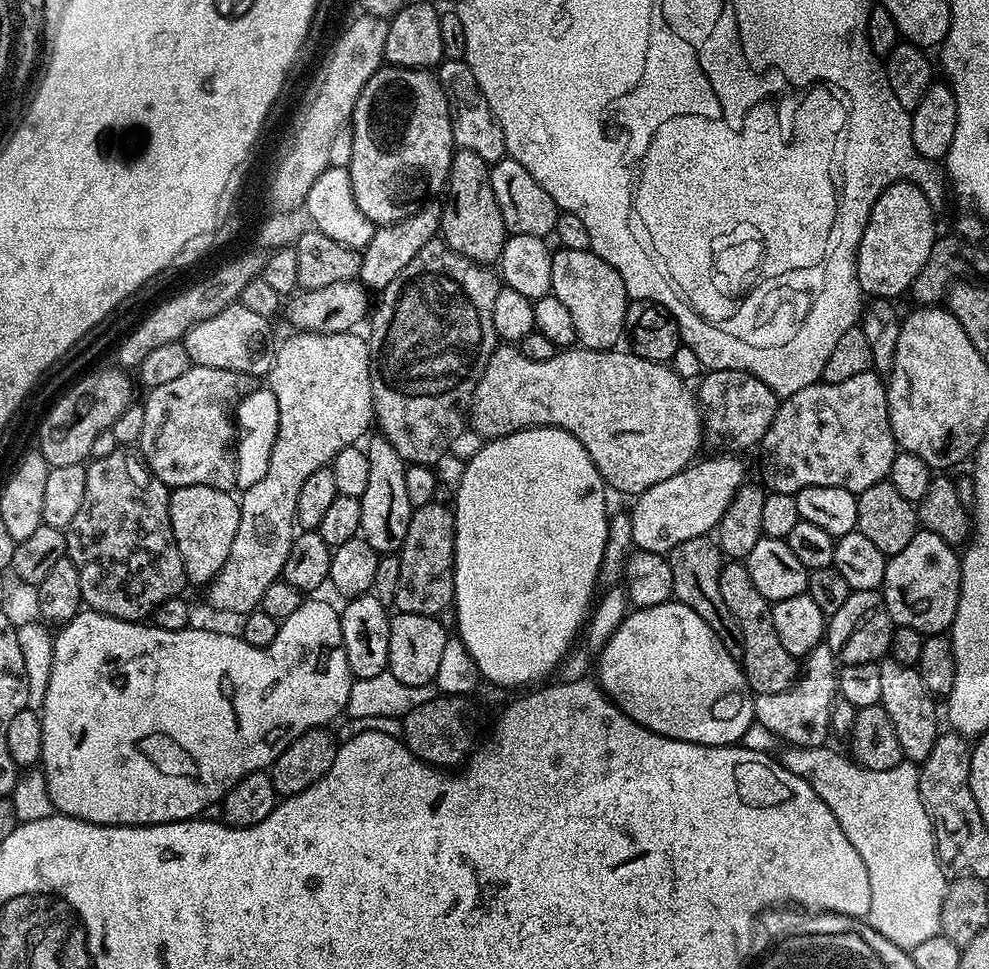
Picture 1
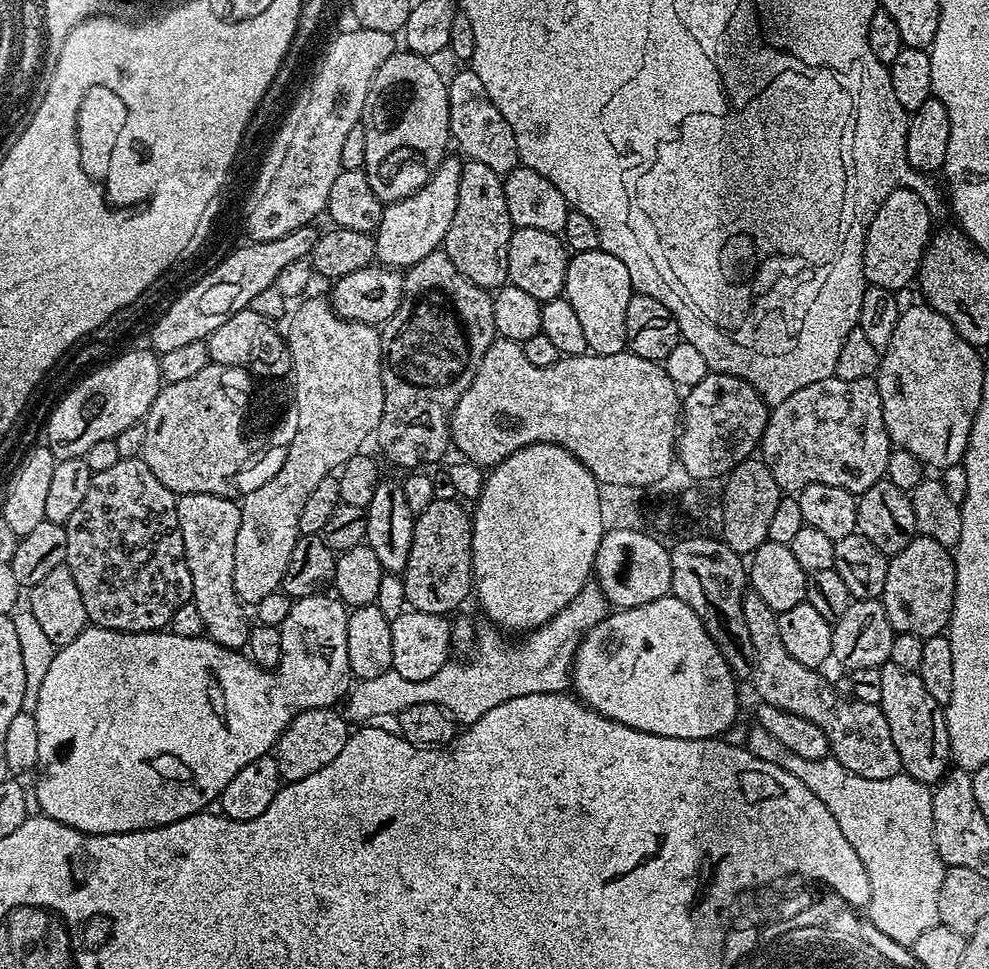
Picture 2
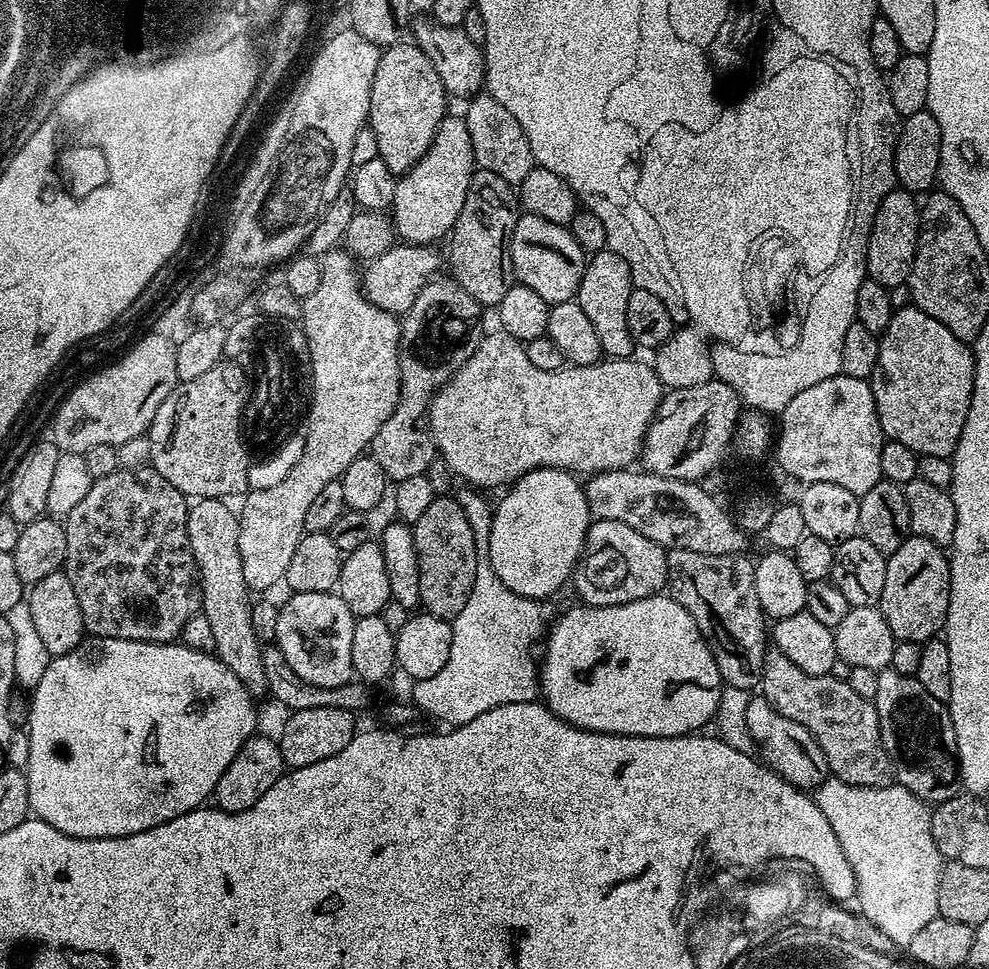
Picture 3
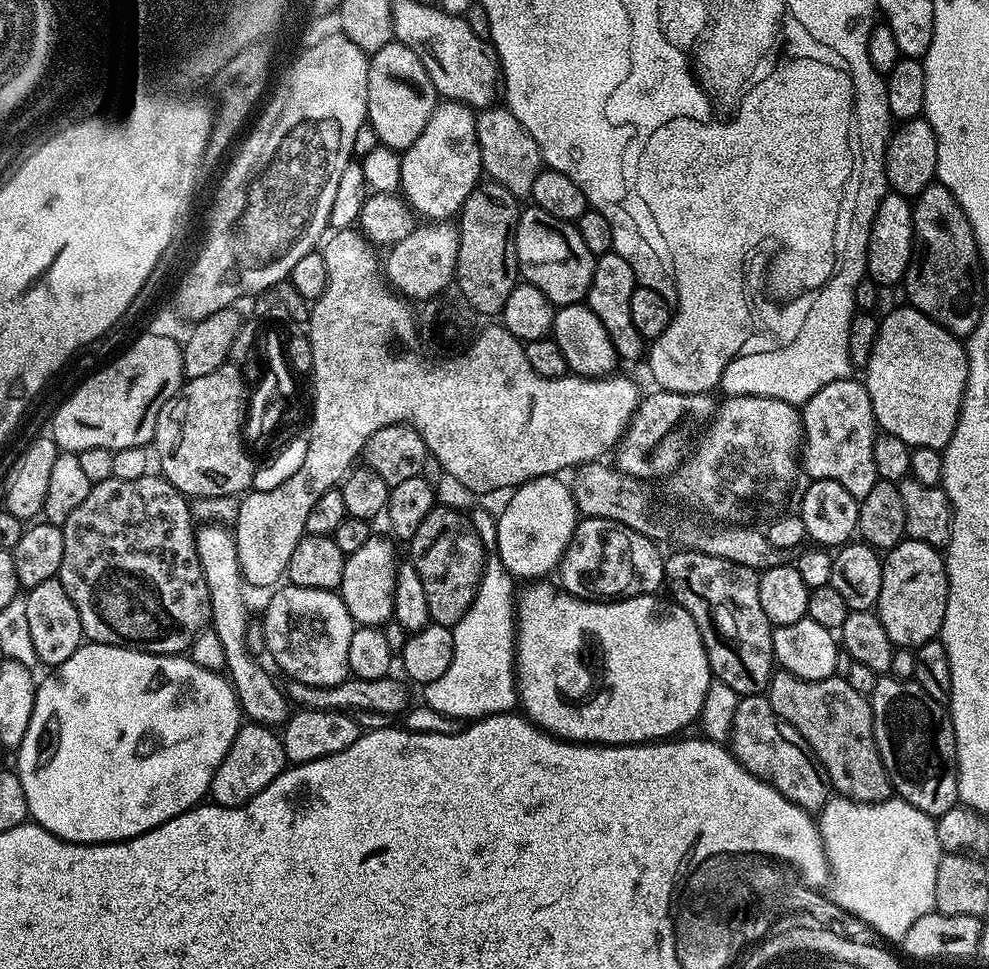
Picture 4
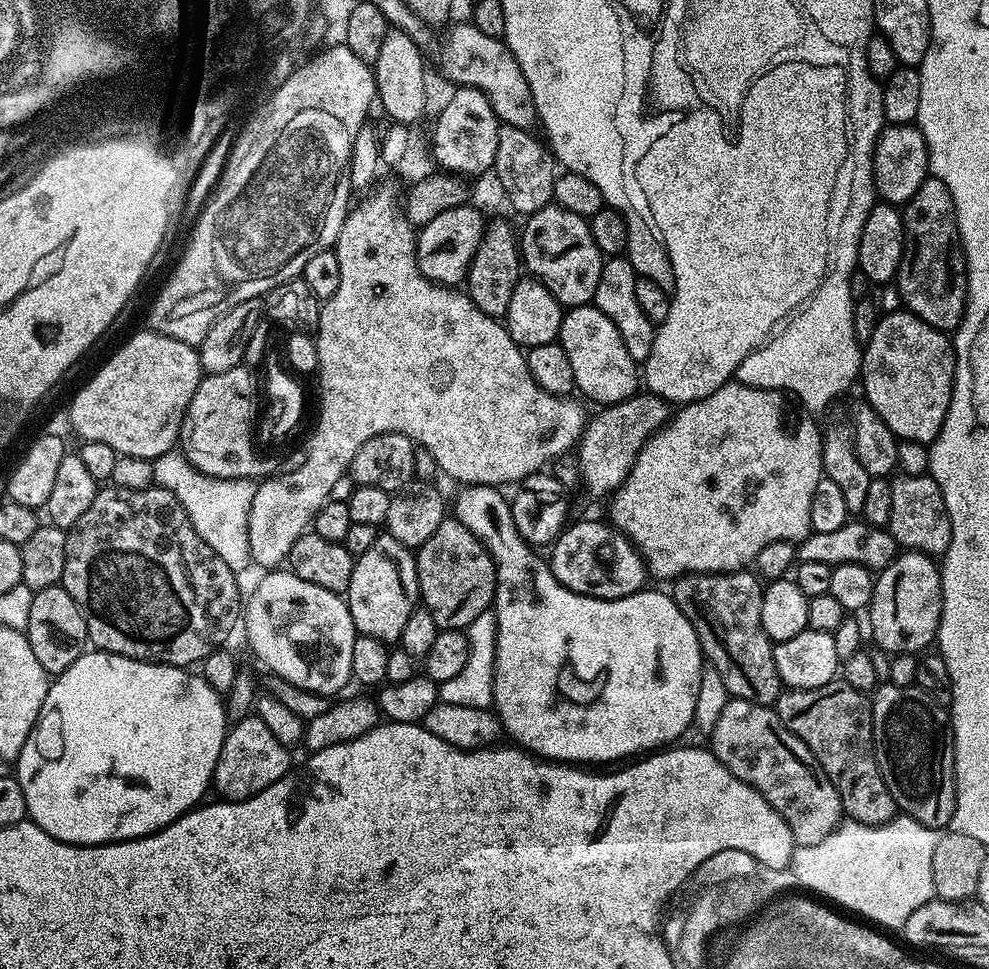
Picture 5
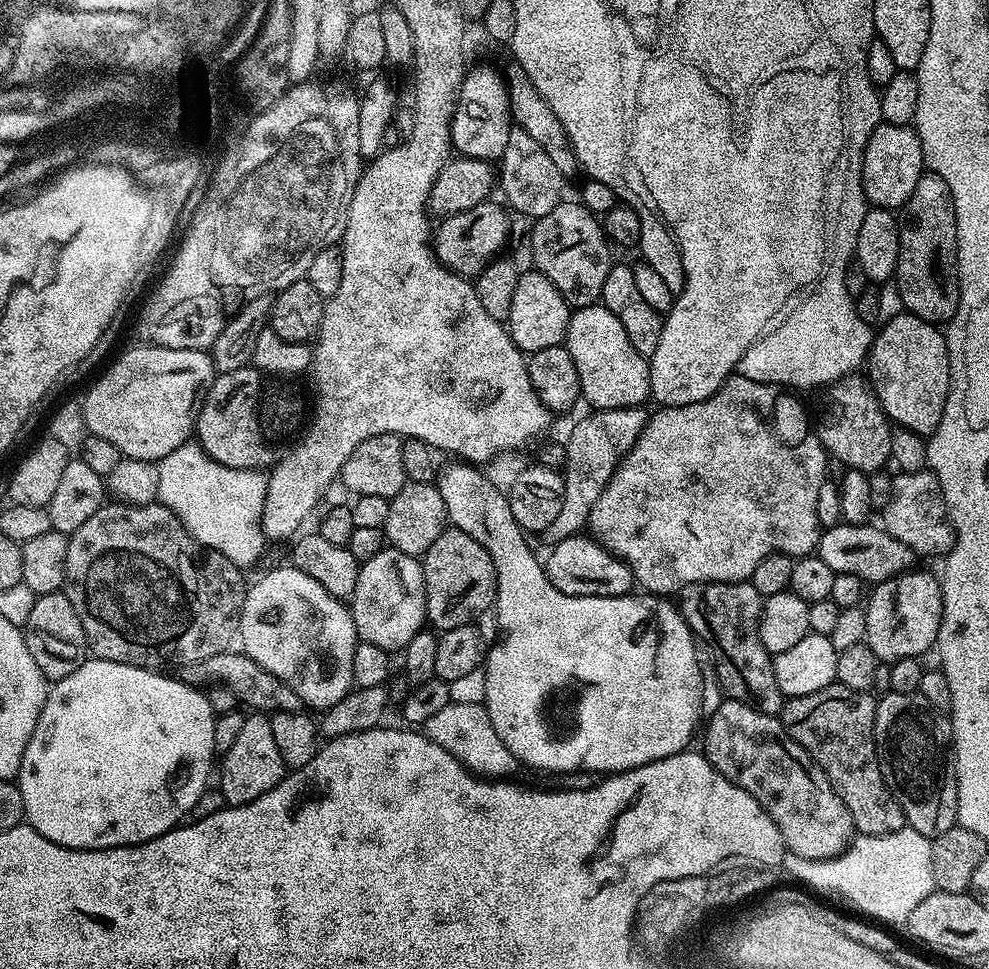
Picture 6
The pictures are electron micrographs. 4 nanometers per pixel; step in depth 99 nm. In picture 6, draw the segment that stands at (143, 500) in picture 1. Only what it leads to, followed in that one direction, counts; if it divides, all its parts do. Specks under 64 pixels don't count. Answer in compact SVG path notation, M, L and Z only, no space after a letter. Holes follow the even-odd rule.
M105 502L101 508L94 510L94 515L87 522L82 522L82 526L78 526L78 530L74 530L68 536L66 578L62 591L65 596L70 598L70 606L74 606L74 610L78 610L78 618L82 618L82 630L86 630L88 647L95 659L109 660L149 670L176 670L183 665L197 664L227 651L230 638L234 638L240 630L240 615L246 591L244 576L245 573L242 569L234 562L230 562L230 558L218 554L213 548L206 548L199 544L188 533L183 522L166 505L159 502L155 504Z

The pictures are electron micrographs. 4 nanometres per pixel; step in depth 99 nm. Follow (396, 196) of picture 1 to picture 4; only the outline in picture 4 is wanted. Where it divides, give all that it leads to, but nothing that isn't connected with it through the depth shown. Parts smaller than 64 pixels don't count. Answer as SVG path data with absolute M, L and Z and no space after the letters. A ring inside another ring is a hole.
M393 42L371 53L368 62L368 118L379 143L387 148L408 148L426 130L430 114L438 103L438 93L426 74L426 66L410 46Z

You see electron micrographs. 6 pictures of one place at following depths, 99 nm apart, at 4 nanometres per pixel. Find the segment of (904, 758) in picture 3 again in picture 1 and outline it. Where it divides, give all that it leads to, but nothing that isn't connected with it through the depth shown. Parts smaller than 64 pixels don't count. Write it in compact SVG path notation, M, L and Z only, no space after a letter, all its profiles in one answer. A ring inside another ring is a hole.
M891 658L879 661L882 674L882 698L894 730L898 730L898 742L902 742L905 757L912 762L923 762L932 751L938 735L936 728L936 704L931 692L926 690L922 678L911 664L903 664Z

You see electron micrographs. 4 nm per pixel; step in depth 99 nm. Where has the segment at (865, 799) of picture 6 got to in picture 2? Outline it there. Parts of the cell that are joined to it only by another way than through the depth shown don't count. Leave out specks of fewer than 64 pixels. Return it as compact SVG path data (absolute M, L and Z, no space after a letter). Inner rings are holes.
M748 590L742 602L742 618L746 620L746 630L750 632L750 646L754 649L754 662L750 683L763 703L774 706L778 710L786 710L790 714L798 714L798 718L806 718L806 722L814 722L826 734L828 751L833 760L837 760L846 770L858 774L858 778L894 778L901 775L902 769L898 750L894 750L894 738L890 738L890 726L886 723L886 714L880 705L853 700L839 695L833 688L833 681L814 668L802 666L802 662L790 658L786 646L782 646L782 638L778 638L778 614L758 598L758 594Z

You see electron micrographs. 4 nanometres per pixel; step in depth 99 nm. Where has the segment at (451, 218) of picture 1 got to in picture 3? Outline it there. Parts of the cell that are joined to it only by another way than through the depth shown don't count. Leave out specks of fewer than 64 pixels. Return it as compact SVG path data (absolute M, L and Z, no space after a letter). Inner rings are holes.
M485 168L473 172L470 186L466 190L466 202L462 202L462 214L458 214L450 233L450 239L447 241L449 244L448 256L446 252L446 264L447 267L448 264L452 267L451 279L456 280L458 286L462 286L462 290L466 290L466 294L470 294L470 298L474 298L485 309L495 309L499 306L502 298L506 298L506 290L510 290L514 283L510 242L518 215L517 209L514 207L517 200L517 193L505 180L498 178L498 174Z

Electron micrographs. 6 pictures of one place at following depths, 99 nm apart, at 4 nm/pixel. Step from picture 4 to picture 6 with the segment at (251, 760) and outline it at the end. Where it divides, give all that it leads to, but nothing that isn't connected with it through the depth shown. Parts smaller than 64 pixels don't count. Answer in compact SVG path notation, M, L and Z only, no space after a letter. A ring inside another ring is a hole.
M264 714L245 715L242 731L230 750L223 753L224 765L219 765L220 792L224 795L223 803L249 804L254 798L262 798L262 794L278 786L286 775L286 765L282 754L278 754L278 745L274 743L274 733L270 730L270 719Z

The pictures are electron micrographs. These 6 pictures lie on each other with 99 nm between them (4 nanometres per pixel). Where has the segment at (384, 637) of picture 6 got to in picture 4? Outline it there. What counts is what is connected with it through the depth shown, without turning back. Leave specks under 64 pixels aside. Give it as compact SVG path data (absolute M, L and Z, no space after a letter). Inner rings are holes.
M373 534L359 550L347 553L338 589L340 601L357 625L380 628L393 619L394 592L396 590L397 545L387 535Z

